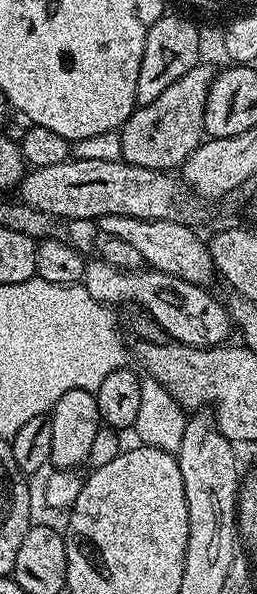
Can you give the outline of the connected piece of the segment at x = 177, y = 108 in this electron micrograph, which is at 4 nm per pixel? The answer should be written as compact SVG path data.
M198 64L187 72L187 76L179 76L167 92L159 95L159 100L151 100L151 104L138 106L127 121L121 125L119 131L121 136L121 157L126 162L135 164L139 168L151 168L152 170L164 170L166 172L176 171L195 152L206 137L203 116L207 108L207 92L213 83L214 67Z

